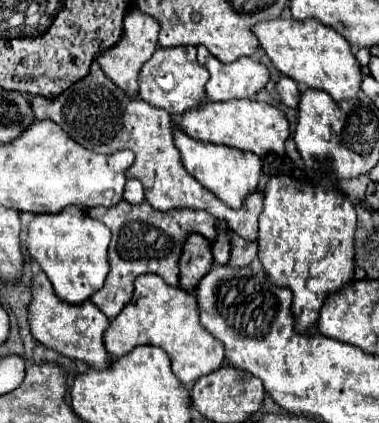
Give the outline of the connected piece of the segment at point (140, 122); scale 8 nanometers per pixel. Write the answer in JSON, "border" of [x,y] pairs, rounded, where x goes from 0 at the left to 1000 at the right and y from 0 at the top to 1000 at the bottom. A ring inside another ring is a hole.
{"border":[[[259,147],[243,151],[237,175],[185,203],[169,222],[158,222],[148,236],[127,236],[111,227],[84,232],[84,260],[100,284],[137,284],[148,288],[190,331],[216,340],[232,355],[264,359],[264,364],[296,364],[311,355],[348,355],[359,364],[354,392],[332,407],[338,421],[364,421],[380,435],[385,473],[412,496],[454,496],[454,492],[507,492],[507,496],[544,496],[565,515],[591,520],[612,548],[649,567],[681,563],[681,506],[691,496],[691,468],[697,444],[670,449],[649,482],[639,482],[628,496],[596,487],[580,468],[565,468],[554,449],[544,449],[517,421],[507,421],[491,397],[480,392],[475,364],[459,350],[454,326],[454,279],[438,260],[406,255],[391,241],[369,232],[338,232],[322,213],[280,184],[280,175],[264,165]],[[317,232],[332,232],[332,255]]]}

